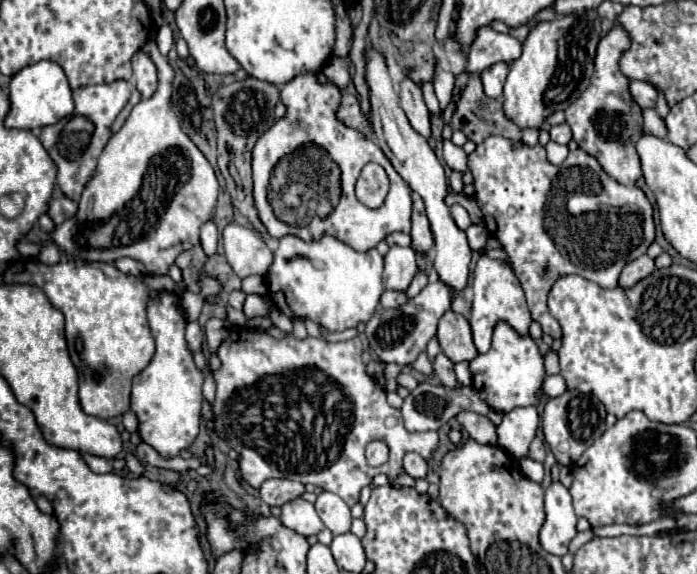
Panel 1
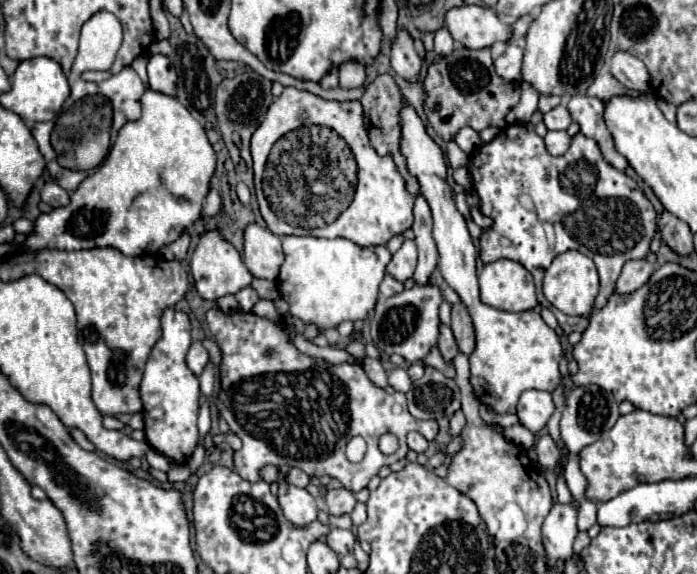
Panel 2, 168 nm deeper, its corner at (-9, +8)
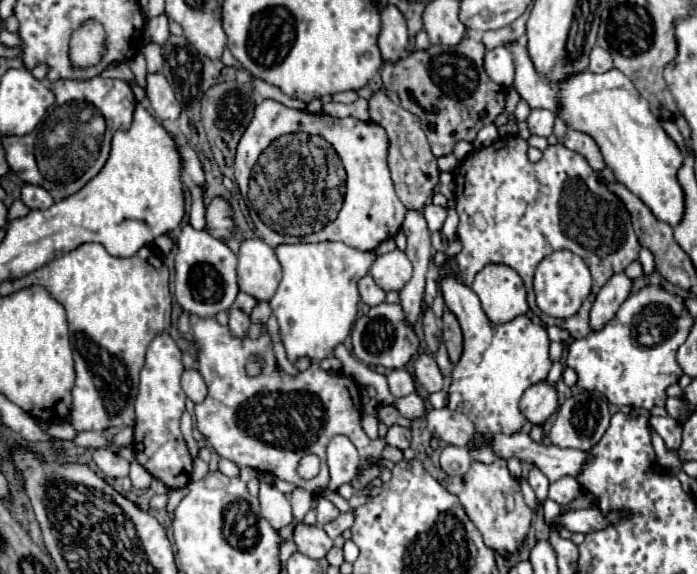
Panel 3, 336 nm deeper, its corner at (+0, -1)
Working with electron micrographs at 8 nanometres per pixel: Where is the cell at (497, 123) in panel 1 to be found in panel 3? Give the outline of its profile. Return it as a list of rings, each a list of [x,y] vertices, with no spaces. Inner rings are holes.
[[[469,33],[455,47],[429,45],[423,51],[411,51],[399,61],[385,61],[381,69],[383,89],[397,93],[401,105],[419,115],[435,157],[451,153],[457,141],[475,141],[475,133],[493,123],[505,107],[505,87],[493,83],[483,69],[485,45]]]

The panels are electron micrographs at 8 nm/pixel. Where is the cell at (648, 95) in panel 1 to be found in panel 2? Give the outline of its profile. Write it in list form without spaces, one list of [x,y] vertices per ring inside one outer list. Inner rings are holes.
[[[616,52],[610,62],[610,72],[614,78],[618,78],[624,86],[632,90],[652,90],[650,86],[650,74],[638,58],[634,58],[628,52]]]

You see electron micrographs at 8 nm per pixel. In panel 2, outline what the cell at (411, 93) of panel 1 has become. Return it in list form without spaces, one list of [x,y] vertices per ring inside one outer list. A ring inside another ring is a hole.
[[[398,30],[396,42],[392,44],[392,68],[404,80],[420,82],[422,60],[420,60],[420,56],[414,50],[412,38],[404,30]]]

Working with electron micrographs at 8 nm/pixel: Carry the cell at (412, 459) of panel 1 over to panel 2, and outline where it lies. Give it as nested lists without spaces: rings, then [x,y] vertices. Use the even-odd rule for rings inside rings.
[[[410,432],[408,434],[408,448],[414,450],[416,454],[424,454],[428,450],[428,440],[418,432]]]

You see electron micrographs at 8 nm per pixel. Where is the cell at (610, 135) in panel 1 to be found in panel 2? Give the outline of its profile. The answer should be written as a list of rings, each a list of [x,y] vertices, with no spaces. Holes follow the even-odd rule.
[[[586,94],[572,96],[568,102],[568,112],[574,122],[580,124],[580,132],[588,138],[594,138],[602,150],[602,156],[608,164],[618,170],[628,168],[628,160],[616,150],[612,142],[612,134],[604,122],[604,100],[592,98]]]

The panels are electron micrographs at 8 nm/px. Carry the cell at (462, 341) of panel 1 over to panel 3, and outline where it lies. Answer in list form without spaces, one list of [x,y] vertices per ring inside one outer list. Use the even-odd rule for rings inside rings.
[[[451,311],[443,313],[443,339],[447,343],[451,363],[457,363],[461,357],[461,351],[463,351],[463,335],[461,335],[457,317]]]

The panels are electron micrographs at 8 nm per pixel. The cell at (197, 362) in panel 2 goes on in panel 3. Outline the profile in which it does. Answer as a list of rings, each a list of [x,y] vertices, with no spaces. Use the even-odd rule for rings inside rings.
[[[197,369],[191,371],[183,371],[181,375],[181,387],[185,391],[185,395],[193,401],[193,403],[201,403],[207,395],[207,385],[203,381],[203,377],[199,375]]]

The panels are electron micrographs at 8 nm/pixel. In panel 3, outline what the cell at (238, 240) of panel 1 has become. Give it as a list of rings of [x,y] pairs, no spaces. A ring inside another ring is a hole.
[[[247,239],[239,251],[239,289],[257,301],[271,301],[281,279],[281,265],[273,249],[261,239]]]

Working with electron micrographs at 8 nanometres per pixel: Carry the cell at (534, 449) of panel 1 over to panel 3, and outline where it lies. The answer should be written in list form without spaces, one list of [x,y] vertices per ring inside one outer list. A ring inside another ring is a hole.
[[[533,467],[531,473],[529,473],[529,477],[527,477],[527,481],[529,481],[531,489],[533,489],[535,495],[537,495],[537,503],[543,503],[543,499],[547,499],[547,489],[549,489],[547,477],[545,477],[537,467]]]

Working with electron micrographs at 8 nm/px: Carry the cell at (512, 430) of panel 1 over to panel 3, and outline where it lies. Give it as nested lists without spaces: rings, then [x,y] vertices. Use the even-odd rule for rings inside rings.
[[[547,379],[531,385],[521,397],[521,411],[531,423],[545,423],[557,411],[557,389]]]

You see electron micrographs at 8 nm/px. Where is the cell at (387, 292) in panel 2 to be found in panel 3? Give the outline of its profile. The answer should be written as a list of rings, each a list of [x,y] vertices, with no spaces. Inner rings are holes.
[[[367,273],[363,279],[359,279],[359,297],[365,305],[373,307],[373,305],[379,305],[385,301],[385,291],[381,287],[377,287],[377,283]]]

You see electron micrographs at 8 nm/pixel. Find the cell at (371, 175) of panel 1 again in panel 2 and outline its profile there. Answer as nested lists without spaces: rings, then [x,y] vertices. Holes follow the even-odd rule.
[[[378,76],[364,92],[364,96],[360,98],[362,106],[364,106],[364,128],[368,130],[368,136],[370,136],[370,142],[372,142],[372,148],[380,154],[380,156],[386,156],[386,154],[392,154],[394,160],[396,160],[396,166],[400,168],[400,172],[404,174],[406,182],[408,182],[408,190],[416,196],[420,186],[418,182],[408,174],[406,166],[404,166],[404,156],[400,154],[400,126],[398,126],[398,110],[402,106],[402,96],[398,92],[398,86],[396,82],[392,80],[392,76]]]

